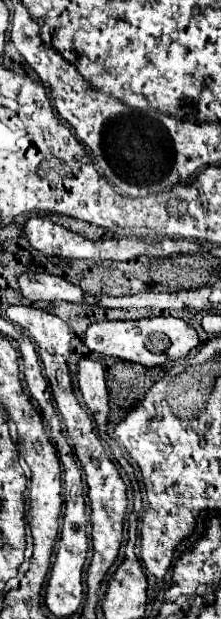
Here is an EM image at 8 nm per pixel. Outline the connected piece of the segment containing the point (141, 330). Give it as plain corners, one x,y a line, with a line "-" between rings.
153,317
153,319
137,319
137,321
99,321
87,327
85,345
91,351
101,355
119,357
123,361
141,363
145,367
161,367
167,361
175,361
185,357
191,349
199,345
197,331
175,317

